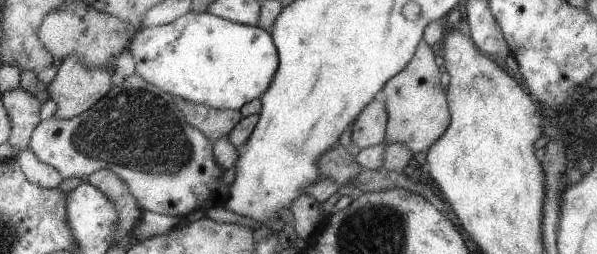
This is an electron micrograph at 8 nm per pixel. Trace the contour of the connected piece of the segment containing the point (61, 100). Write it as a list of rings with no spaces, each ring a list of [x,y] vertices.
[[[75,56],[64,58],[53,79],[47,85],[49,99],[53,100],[56,106],[52,116],[55,118],[73,118],[73,116],[84,113],[85,110],[95,105],[100,98],[103,98],[108,93],[109,88],[112,88],[111,78],[105,69],[103,66],[101,68],[89,68],[89,66],[85,66],[85,62],[81,62]]]

